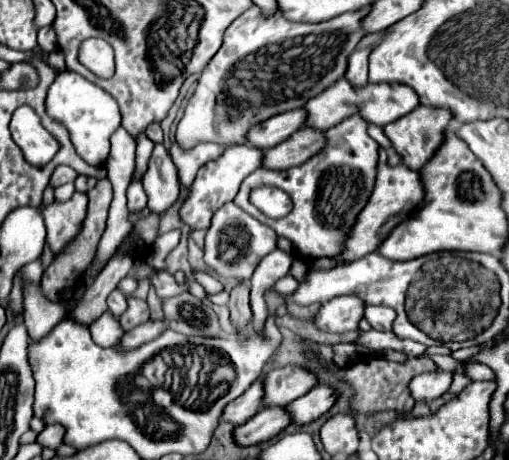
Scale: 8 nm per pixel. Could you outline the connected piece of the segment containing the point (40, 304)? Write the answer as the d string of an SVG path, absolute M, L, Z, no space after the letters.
M39 284L25 290L23 306L23 320L33 340L43 338L65 316L65 308L61 310L61 304L43 298L43 294L39 292Z

